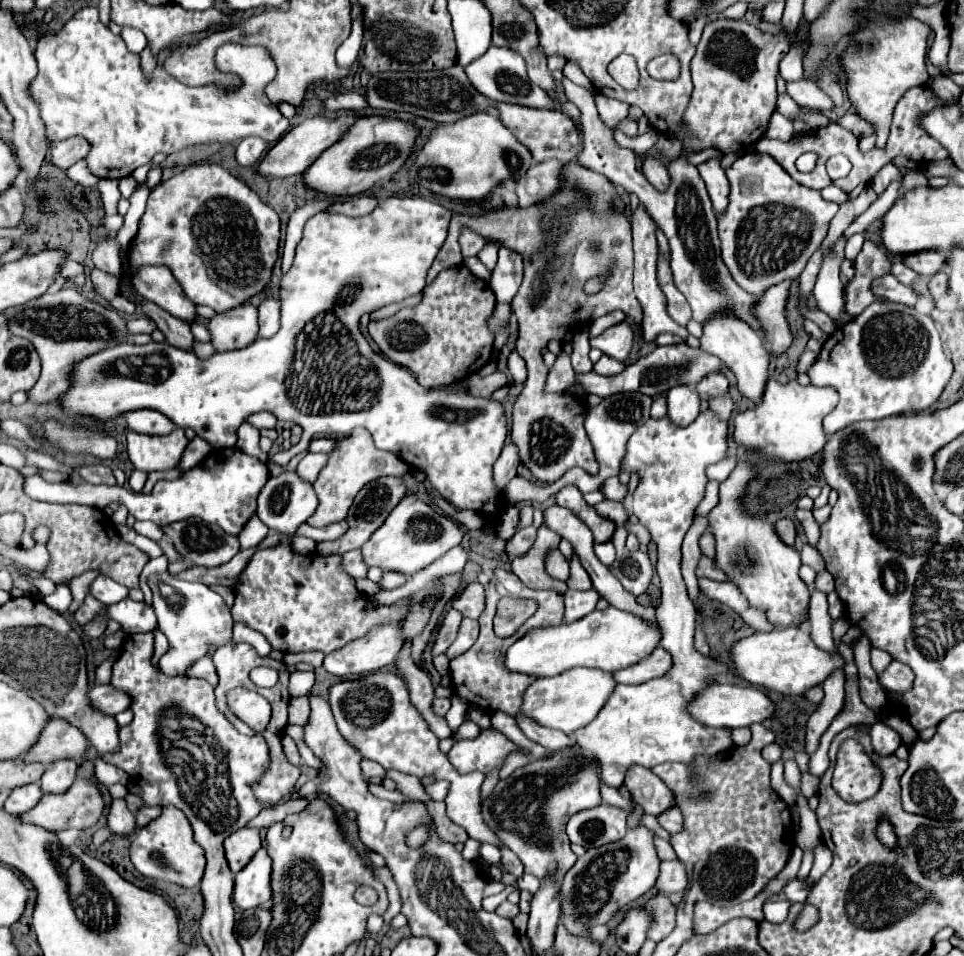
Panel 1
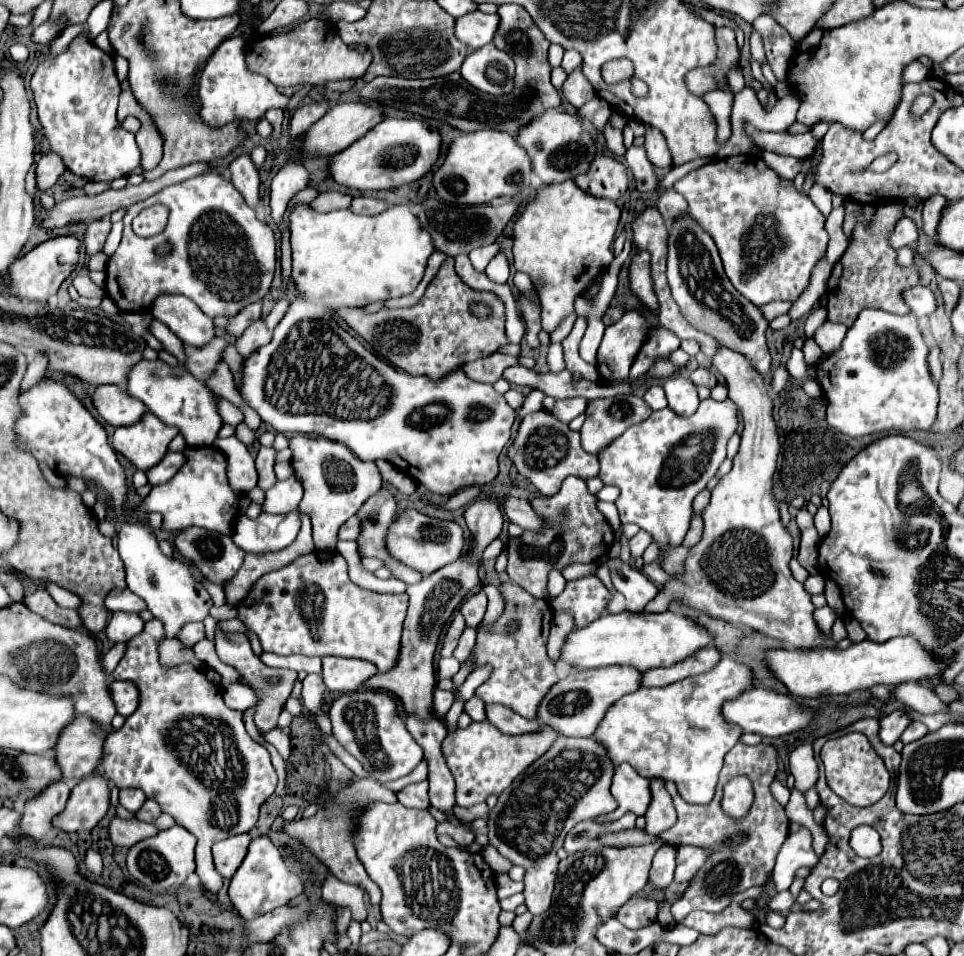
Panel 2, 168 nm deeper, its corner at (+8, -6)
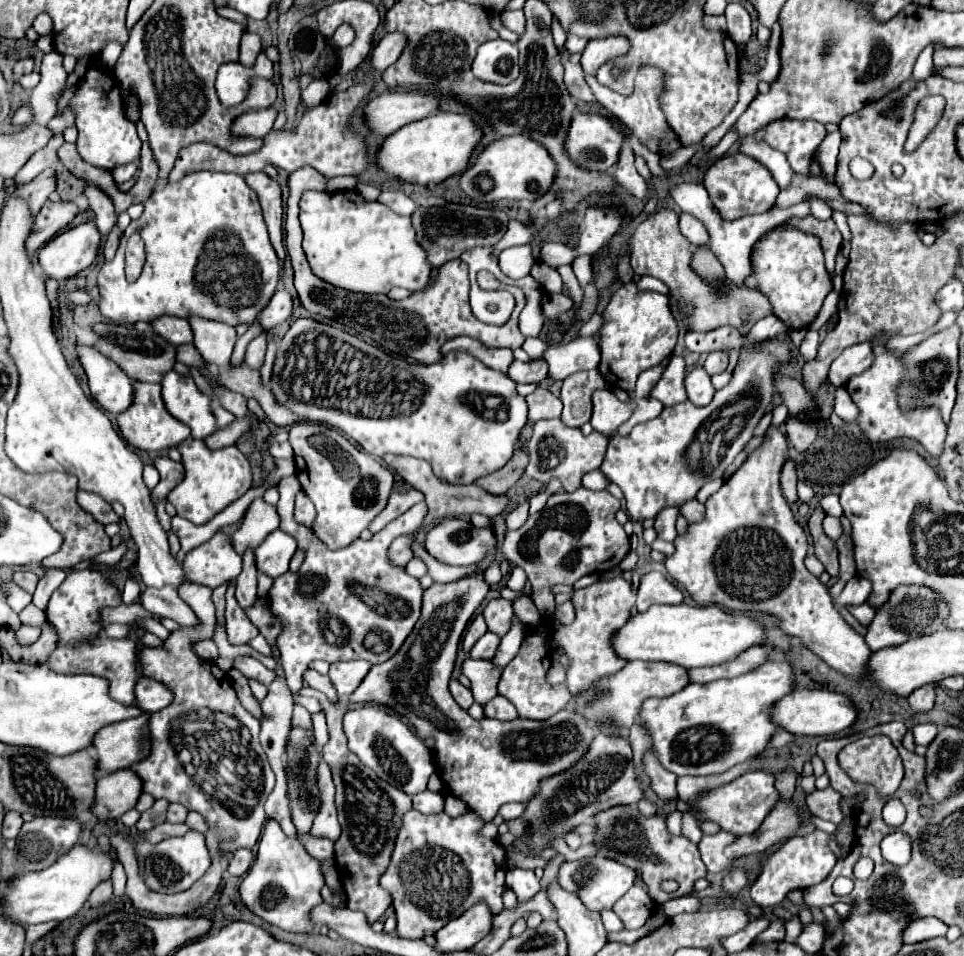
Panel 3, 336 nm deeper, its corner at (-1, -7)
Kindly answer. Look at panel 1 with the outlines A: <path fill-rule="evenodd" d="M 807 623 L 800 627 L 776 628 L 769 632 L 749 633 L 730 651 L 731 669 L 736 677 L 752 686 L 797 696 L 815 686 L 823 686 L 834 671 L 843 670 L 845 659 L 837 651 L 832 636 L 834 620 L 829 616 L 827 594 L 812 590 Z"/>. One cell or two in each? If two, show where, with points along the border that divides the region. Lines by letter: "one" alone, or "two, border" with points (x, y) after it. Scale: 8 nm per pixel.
A: two, border (807, 623), (810, 636), (818, 646), (824, 650), (836, 650)

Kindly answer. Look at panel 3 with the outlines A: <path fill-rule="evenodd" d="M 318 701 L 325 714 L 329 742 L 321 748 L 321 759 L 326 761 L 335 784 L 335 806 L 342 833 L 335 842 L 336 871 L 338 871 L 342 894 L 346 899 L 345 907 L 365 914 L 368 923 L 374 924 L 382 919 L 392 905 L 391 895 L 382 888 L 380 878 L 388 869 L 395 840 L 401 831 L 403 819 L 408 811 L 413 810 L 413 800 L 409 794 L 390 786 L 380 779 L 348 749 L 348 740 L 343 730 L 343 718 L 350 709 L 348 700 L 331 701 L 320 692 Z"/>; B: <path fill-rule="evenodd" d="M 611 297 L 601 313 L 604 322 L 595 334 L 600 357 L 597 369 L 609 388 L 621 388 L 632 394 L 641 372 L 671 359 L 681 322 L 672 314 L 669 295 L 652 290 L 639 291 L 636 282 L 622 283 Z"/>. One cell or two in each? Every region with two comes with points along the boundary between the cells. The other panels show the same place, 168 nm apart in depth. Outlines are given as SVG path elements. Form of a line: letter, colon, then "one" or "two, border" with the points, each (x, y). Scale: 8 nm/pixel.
A: one
B: one

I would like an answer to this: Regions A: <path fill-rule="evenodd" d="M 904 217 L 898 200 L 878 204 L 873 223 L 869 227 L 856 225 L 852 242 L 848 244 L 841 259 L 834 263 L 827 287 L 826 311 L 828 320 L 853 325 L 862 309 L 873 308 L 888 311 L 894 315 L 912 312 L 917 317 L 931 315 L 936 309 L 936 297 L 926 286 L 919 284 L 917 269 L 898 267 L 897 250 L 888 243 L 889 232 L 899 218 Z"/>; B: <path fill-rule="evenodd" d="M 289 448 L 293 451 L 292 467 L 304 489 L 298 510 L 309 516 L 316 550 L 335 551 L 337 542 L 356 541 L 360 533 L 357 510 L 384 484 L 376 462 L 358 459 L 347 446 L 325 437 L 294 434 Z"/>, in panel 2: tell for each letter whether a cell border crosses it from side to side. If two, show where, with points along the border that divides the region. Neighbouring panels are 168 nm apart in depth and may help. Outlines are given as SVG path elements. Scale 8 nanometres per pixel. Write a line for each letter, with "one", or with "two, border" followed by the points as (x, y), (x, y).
A: two, border (918, 284), (910, 286), (900, 293), (901, 298), (910, 311)
B: two, border (355, 516), (351, 516), (337, 530), (336, 539), (338, 541)

